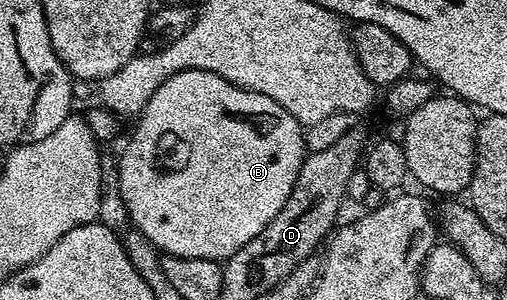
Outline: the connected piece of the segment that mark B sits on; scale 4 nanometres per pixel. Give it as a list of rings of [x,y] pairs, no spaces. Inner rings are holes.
[[[186,70],[165,80],[157,92],[143,109],[142,117],[138,119],[139,127],[135,135],[127,142],[123,155],[119,158],[119,198],[131,217],[130,225],[143,234],[155,246],[156,250],[173,258],[213,258],[226,260],[232,258],[238,250],[245,248],[249,240],[253,240],[281,212],[285,200],[289,200],[289,192],[293,192],[293,184],[297,180],[297,172],[305,157],[303,150],[304,127],[277,100],[269,100],[269,96],[261,96],[261,92],[243,90],[224,78],[204,70]]]

